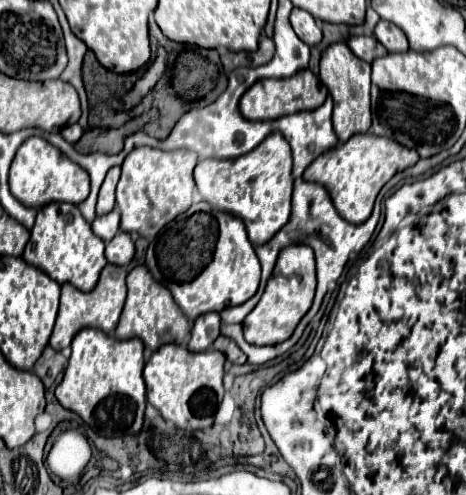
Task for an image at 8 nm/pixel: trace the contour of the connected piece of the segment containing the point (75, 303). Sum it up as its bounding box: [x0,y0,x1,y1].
[50,263,128,351]

